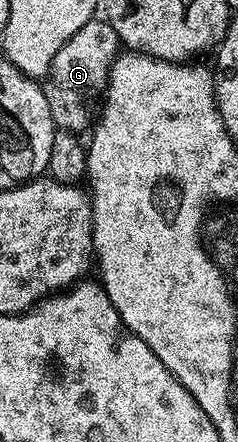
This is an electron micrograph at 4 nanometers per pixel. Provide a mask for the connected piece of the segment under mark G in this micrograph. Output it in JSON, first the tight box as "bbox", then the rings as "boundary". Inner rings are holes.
{"bbox":[43,17,119,133],"boundary":[[[104,17],[90,19],[55,57],[49,74],[43,80],[47,105],[51,105],[54,128],[74,133],[88,132],[94,126],[105,89],[109,85],[109,71],[119,54],[119,40],[115,29]],[[118,47],[118,48],[117,48]]]}

